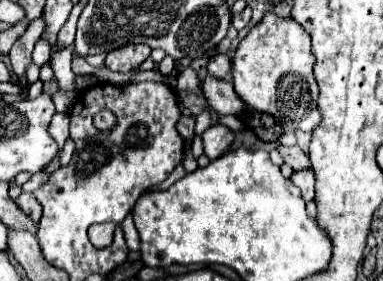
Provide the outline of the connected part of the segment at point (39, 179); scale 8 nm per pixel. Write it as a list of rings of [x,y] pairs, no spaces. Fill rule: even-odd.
[[[39,171],[35,173],[29,181],[22,185],[22,191],[34,192],[36,189],[42,187],[47,180],[48,175],[43,171]]]

